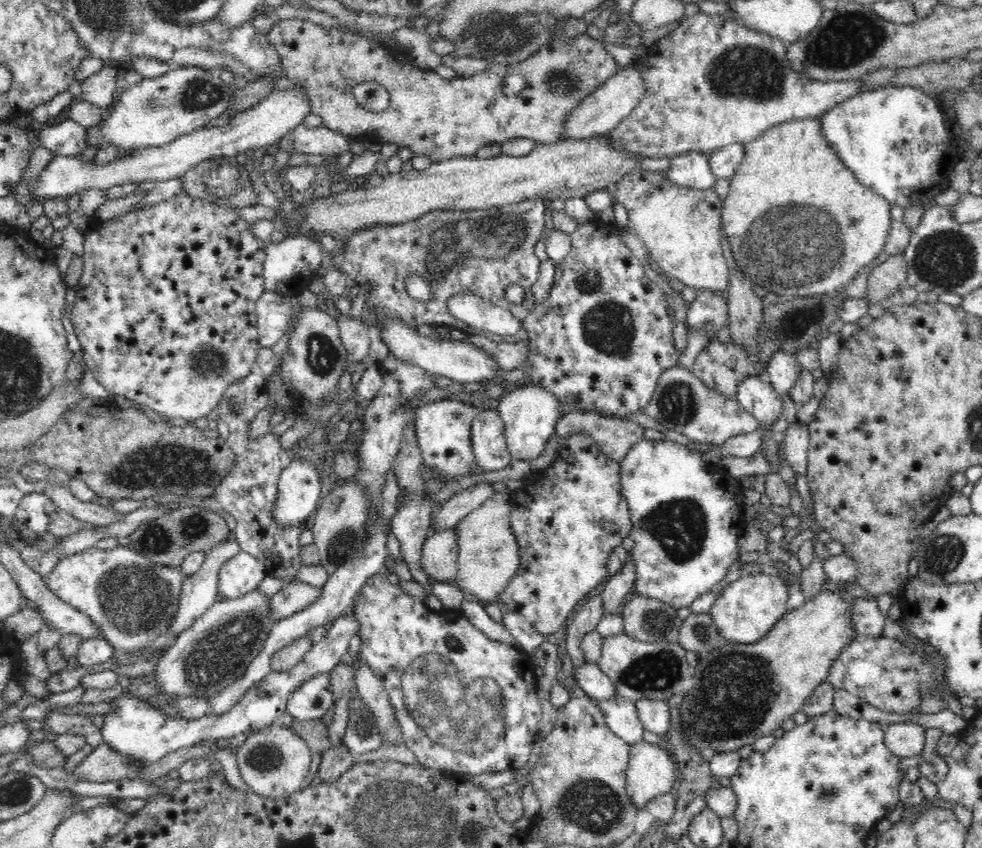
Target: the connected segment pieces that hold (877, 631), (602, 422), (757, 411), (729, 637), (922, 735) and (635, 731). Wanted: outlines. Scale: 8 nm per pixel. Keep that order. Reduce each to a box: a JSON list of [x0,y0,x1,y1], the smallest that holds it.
[[850,597,886,639],[555,411,644,464],[736,377,782,427],[709,572,788,643],[884,722,926,759],[596,694,643,746]]

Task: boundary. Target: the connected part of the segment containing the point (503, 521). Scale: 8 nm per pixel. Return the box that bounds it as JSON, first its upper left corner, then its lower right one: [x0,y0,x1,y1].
[453,493,520,604]

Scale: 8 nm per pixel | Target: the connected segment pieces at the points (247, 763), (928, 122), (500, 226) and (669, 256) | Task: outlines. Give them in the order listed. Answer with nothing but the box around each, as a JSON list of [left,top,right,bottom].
[[236,723,312,798],[820,86,962,208],[341,198,546,329],[611,167,730,292]]

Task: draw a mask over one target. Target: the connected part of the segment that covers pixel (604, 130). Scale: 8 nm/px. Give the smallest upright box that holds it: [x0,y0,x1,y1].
[562,67,646,139]

